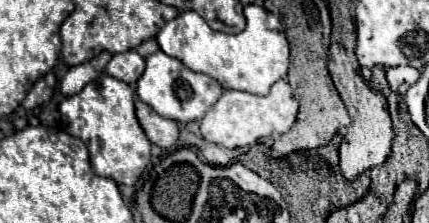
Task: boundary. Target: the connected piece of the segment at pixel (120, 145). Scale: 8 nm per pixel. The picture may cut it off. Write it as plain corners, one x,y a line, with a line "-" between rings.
108,74
86,84
78,94
68,96
60,104
60,112
68,118
68,132
80,138
88,152
92,170
98,176
112,178
116,184
134,186
150,162
150,140
140,128
134,112
134,90

